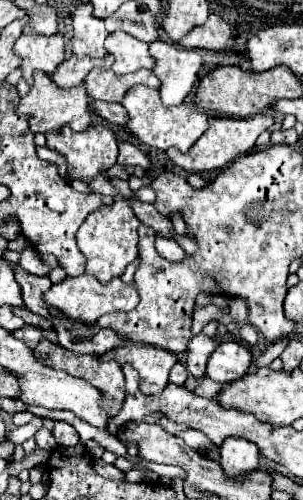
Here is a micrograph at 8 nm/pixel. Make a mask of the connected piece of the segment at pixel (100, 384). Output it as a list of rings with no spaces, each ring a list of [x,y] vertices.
[[[41,341],[35,349],[33,349],[35,357],[47,365],[47,367],[53,367],[53,369],[59,369],[59,371],[65,371],[73,377],[79,377],[79,379],[85,379],[89,381],[95,389],[101,391],[103,395],[103,409],[107,411],[109,417],[115,417],[119,411],[121,411],[121,405],[123,405],[123,399],[125,399],[125,377],[123,377],[123,371],[121,367],[115,363],[115,361],[109,361],[109,363],[101,363],[97,355],[77,355],[61,345],[53,345],[49,341]]]

